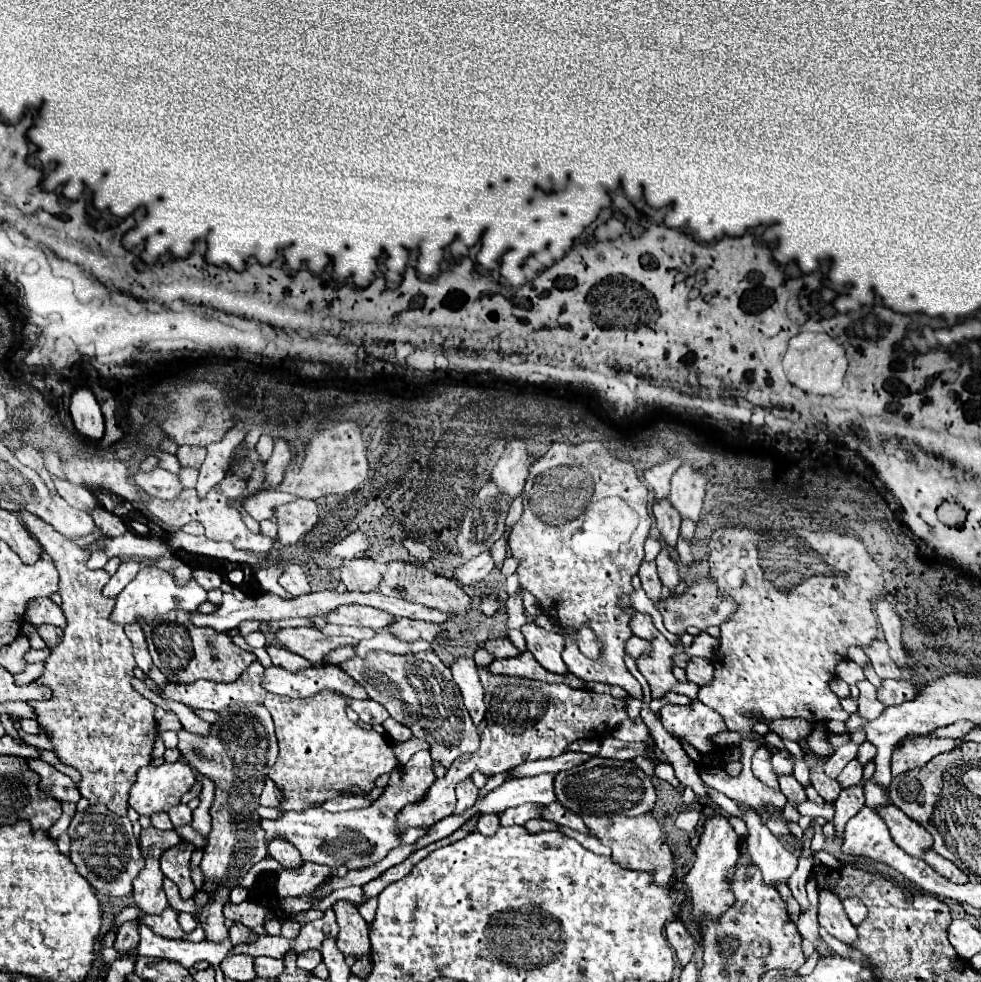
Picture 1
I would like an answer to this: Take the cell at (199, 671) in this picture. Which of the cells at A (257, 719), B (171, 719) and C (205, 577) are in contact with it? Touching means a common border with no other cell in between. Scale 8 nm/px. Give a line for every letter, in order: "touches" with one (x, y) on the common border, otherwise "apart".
A: apart
B: apart
C: apart

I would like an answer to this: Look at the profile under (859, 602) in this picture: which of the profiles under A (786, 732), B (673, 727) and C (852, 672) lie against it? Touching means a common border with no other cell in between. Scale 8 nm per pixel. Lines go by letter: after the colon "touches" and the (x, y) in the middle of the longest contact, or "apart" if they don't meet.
A: touches (791, 718)
B: touches (715, 711)
C: touches (837, 664)

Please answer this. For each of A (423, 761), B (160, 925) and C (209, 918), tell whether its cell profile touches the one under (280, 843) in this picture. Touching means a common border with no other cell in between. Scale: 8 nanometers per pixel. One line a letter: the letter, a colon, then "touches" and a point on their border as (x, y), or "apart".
A: touches (291, 843)
B: apart
C: apart

